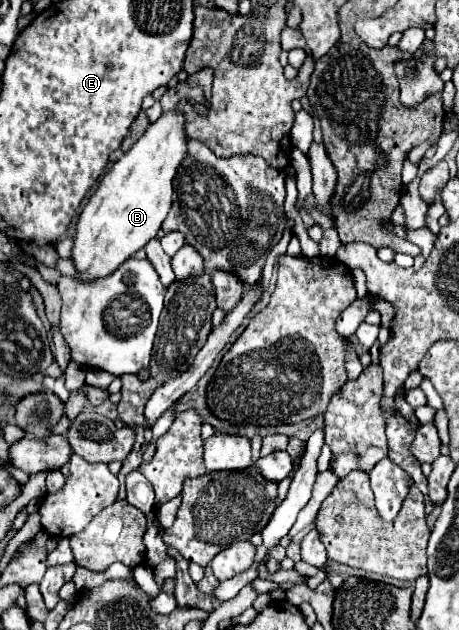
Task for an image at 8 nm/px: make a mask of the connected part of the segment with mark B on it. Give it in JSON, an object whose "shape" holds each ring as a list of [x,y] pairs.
{"shape":[[[180,110],[162,114],[158,122],[150,124],[148,130],[138,138],[138,142],[128,150],[102,178],[96,192],[90,196],[88,204],[84,206],[82,214],[76,222],[76,234],[72,244],[70,260],[78,272],[76,280],[80,282],[92,282],[98,278],[110,276],[120,264],[124,264],[128,258],[132,258],[138,250],[142,250],[160,230],[160,224],[164,222],[170,206],[172,206],[172,180],[176,176],[176,168],[186,156],[186,132],[184,132],[184,114]]]}

